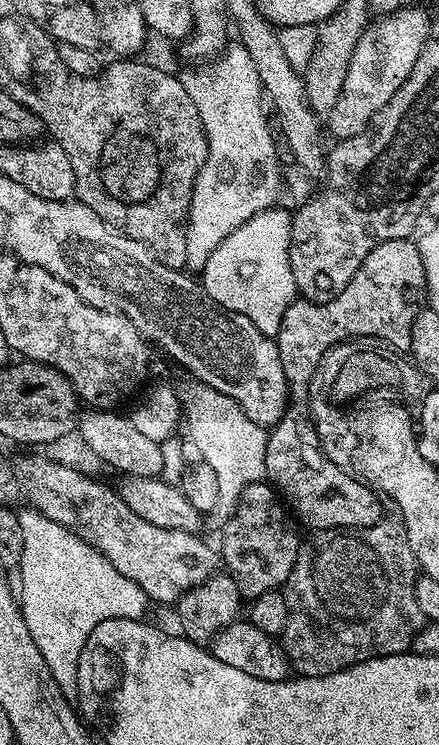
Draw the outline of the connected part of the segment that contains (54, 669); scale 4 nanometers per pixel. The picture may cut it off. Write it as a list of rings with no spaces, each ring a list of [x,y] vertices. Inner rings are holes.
[[[21,509],[17,516],[21,523],[23,540],[22,562],[18,566],[18,598],[21,602],[21,612],[34,644],[41,651],[46,666],[50,666],[50,674],[54,674],[54,682],[58,682],[65,696],[72,698],[76,696],[78,658],[86,642],[91,639],[94,627],[114,618],[141,620],[146,616],[150,601],[136,582],[120,574],[100,551],[94,550],[72,531],[56,526],[52,519],[46,518],[36,509]]]

